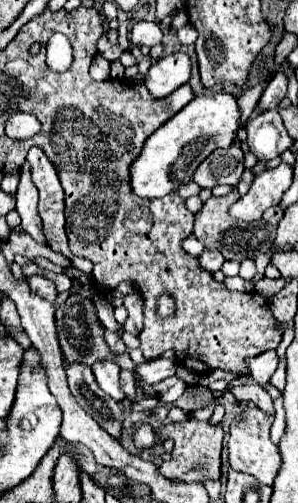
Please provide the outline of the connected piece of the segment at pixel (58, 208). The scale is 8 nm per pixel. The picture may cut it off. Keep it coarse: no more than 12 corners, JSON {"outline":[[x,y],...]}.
{"outline":[[30,147],[32,183],[40,191],[38,215],[46,243],[76,269],[92,263],[74,256],[64,231],[64,189],[50,159]]}

